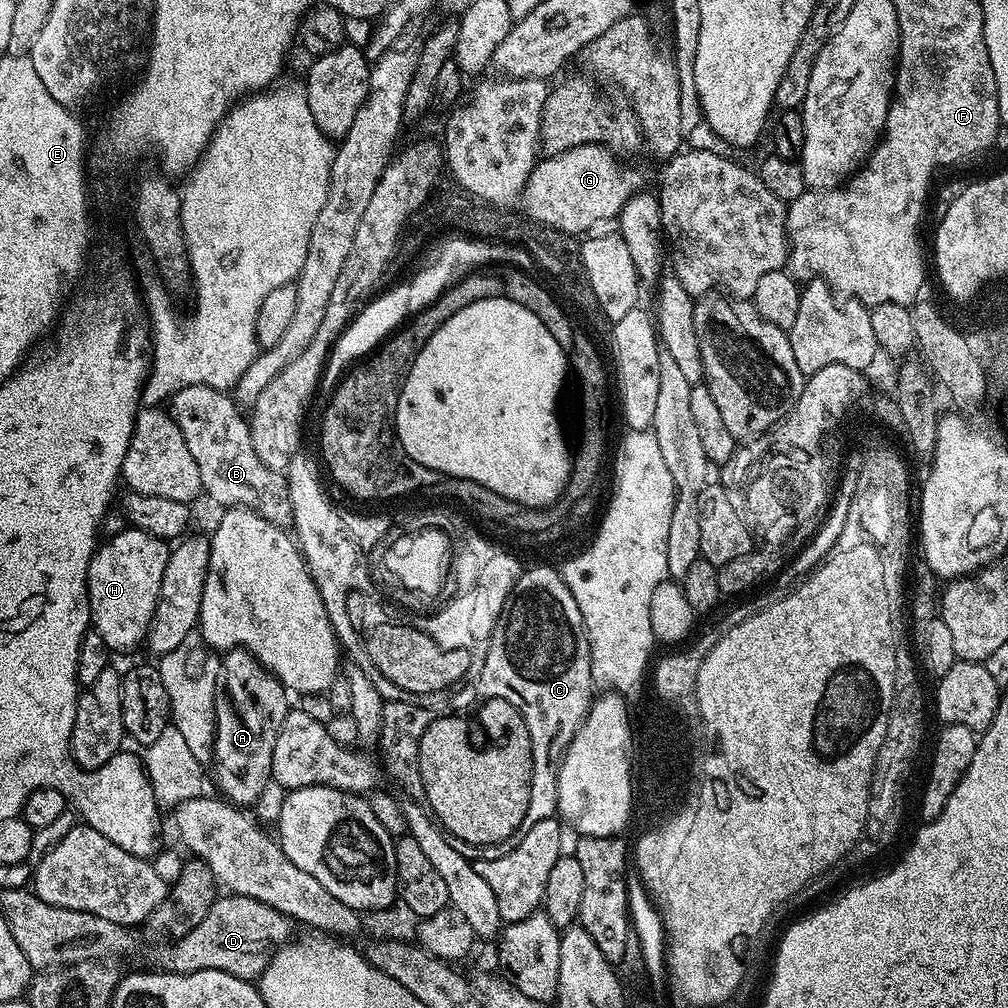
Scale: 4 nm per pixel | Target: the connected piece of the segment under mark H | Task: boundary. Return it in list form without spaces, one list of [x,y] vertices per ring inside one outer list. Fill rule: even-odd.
[[[130,526],[122,534],[107,537],[92,556],[88,571],[91,627],[113,653],[128,652],[145,643],[154,606],[158,602],[158,590],[162,590],[162,573],[166,570],[169,551],[169,545],[165,541]]]

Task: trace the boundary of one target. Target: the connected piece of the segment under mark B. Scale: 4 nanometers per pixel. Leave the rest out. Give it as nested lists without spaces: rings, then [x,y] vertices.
[[[191,384],[180,389],[171,397],[170,414],[176,419],[178,430],[182,430],[182,438],[186,438],[186,446],[194,462],[198,462],[198,474],[202,474],[202,489],[216,504],[224,504],[228,508],[248,508],[262,518],[281,526],[292,523],[292,507],[288,493],[288,480],[283,471],[266,466],[258,458],[252,441],[252,430],[247,419],[244,420],[242,409],[228,392],[220,392],[205,384]]]

